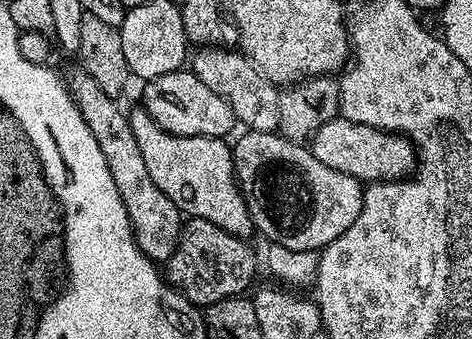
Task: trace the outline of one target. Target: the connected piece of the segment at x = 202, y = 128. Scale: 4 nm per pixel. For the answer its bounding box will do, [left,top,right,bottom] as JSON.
[140,67,235,138]

